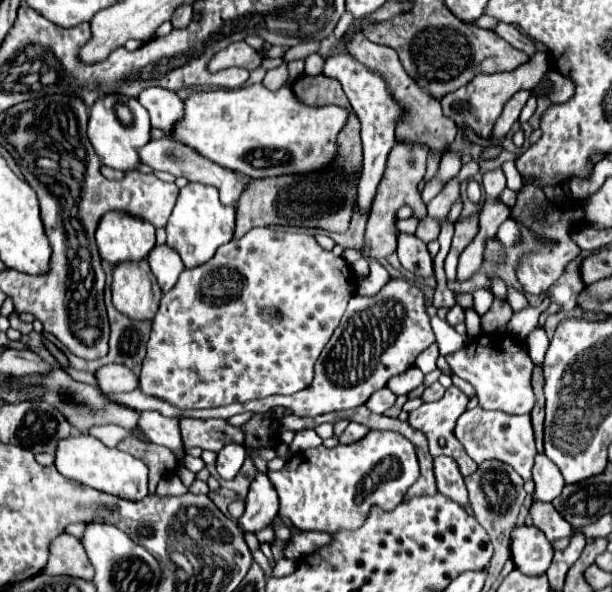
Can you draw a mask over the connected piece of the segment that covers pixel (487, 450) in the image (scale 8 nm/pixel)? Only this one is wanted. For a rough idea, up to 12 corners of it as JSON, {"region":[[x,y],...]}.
{"region":[[466,410],[454,430],[466,454],[532,480],[530,416]]}

